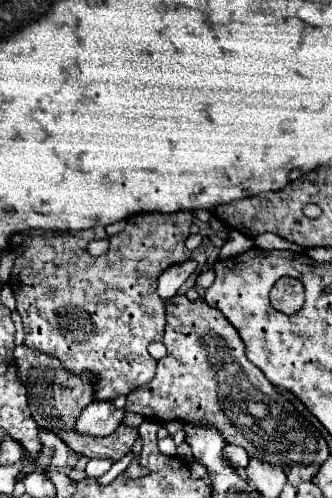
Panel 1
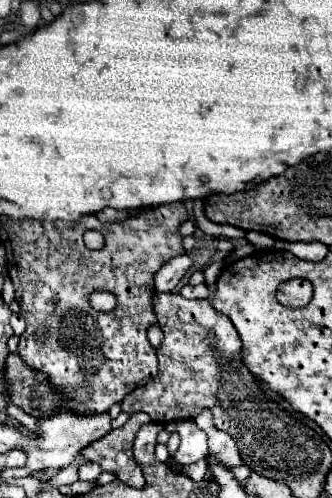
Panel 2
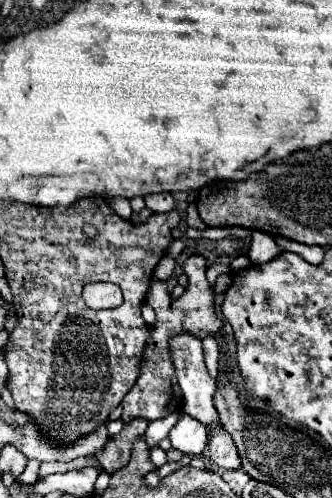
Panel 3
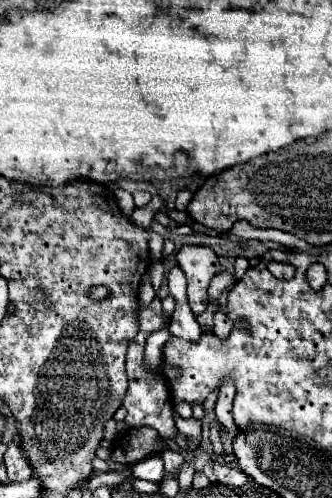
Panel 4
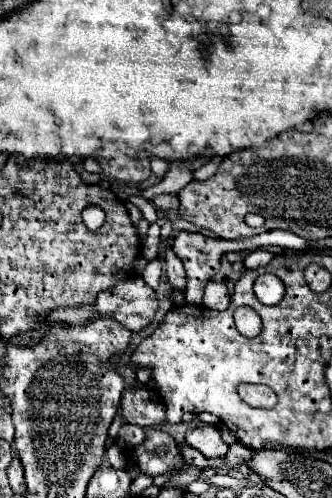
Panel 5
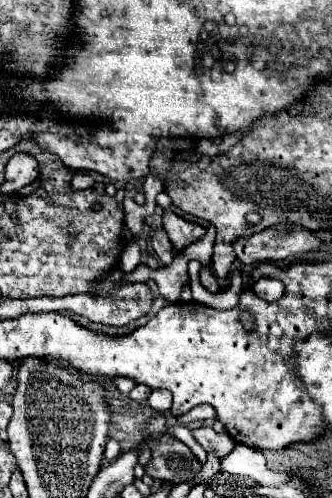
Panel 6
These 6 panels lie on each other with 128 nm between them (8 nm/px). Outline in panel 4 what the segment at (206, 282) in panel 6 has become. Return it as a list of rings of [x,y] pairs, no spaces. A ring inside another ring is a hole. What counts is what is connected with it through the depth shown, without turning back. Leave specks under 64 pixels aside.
[[[226,271],[221,272],[213,277],[208,288],[208,300],[214,302],[214,300],[220,300],[223,291],[227,286],[233,283],[234,275]],[[218,306],[218,310],[214,312],[214,330],[216,330],[216,336],[226,336],[232,326],[234,326],[234,322],[230,322],[228,316],[222,312],[222,306]]]

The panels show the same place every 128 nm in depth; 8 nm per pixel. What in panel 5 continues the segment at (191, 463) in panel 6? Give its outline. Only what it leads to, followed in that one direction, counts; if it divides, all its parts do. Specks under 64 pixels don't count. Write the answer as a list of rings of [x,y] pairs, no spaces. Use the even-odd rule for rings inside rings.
[[[154,428],[146,432],[146,440],[142,444],[130,450],[130,456],[138,464],[138,468],[148,476],[170,474],[184,466],[184,458],[174,438]]]

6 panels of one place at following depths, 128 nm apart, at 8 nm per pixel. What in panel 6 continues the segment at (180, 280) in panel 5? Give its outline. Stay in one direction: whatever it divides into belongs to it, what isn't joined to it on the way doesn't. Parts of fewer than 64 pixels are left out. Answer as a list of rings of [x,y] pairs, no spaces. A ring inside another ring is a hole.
[[[154,228],[152,236],[150,236],[150,242],[152,242],[152,248],[158,254],[158,258],[168,266],[174,256],[172,256],[172,244],[170,244],[164,228]]]

